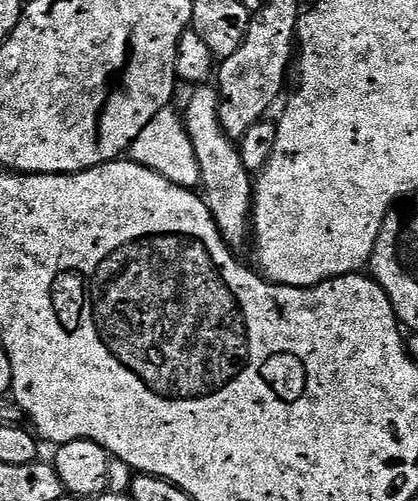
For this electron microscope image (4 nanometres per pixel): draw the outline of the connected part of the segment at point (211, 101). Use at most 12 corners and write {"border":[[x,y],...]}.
{"border":[[197,85],[183,126],[203,198],[230,249],[250,242],[254,176]]}

